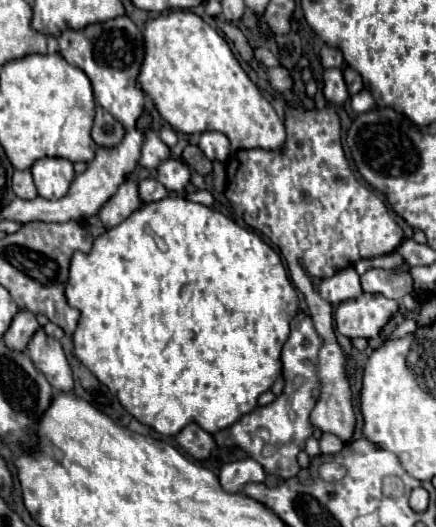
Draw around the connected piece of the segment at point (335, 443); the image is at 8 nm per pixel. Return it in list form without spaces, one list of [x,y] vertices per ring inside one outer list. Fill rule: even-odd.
[[[324,433],[322,439],[320,439],[322,455],[336,455],[342,447],[344,447],[344,443],[336,435],[332,435],[332,433]]]

